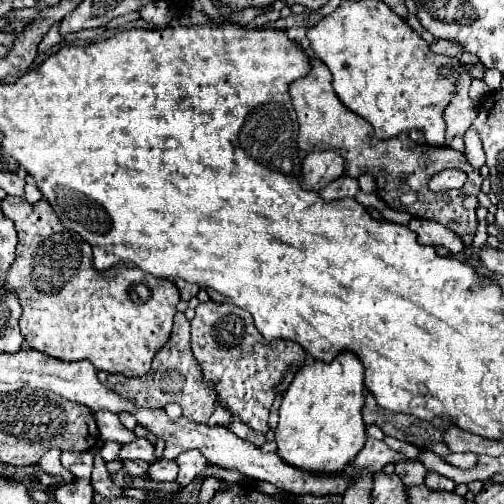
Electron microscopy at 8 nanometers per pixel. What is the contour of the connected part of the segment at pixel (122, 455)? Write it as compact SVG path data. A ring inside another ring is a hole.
M137 438L129 444L125 444L117 456L119 460L145 460L155 462L155 446L147 438Z

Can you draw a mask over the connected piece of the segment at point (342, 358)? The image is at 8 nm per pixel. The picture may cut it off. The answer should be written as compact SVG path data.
M349 350L339 352L333 362L315 360L301 366L279 408L277 454L287 464L309 472L343 472L367 438L361 414L363 404L363 364Z

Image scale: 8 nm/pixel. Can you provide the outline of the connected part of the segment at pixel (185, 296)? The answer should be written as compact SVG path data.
M175 280L175 284L177 284L177 288L179 288L179 292L181 292L181 300L191 300L193 296L197 296L197 292L199 292L199 286L197 284L191 284L191 282L185 282L185 280Z

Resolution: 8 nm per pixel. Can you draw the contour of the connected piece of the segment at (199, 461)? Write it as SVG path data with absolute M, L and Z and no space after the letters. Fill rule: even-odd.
M187 450L175 458L179 464L179 474L177 474L177 484L187 486L189 482L195 480L195 476L207 466L207 458L199 450Z

